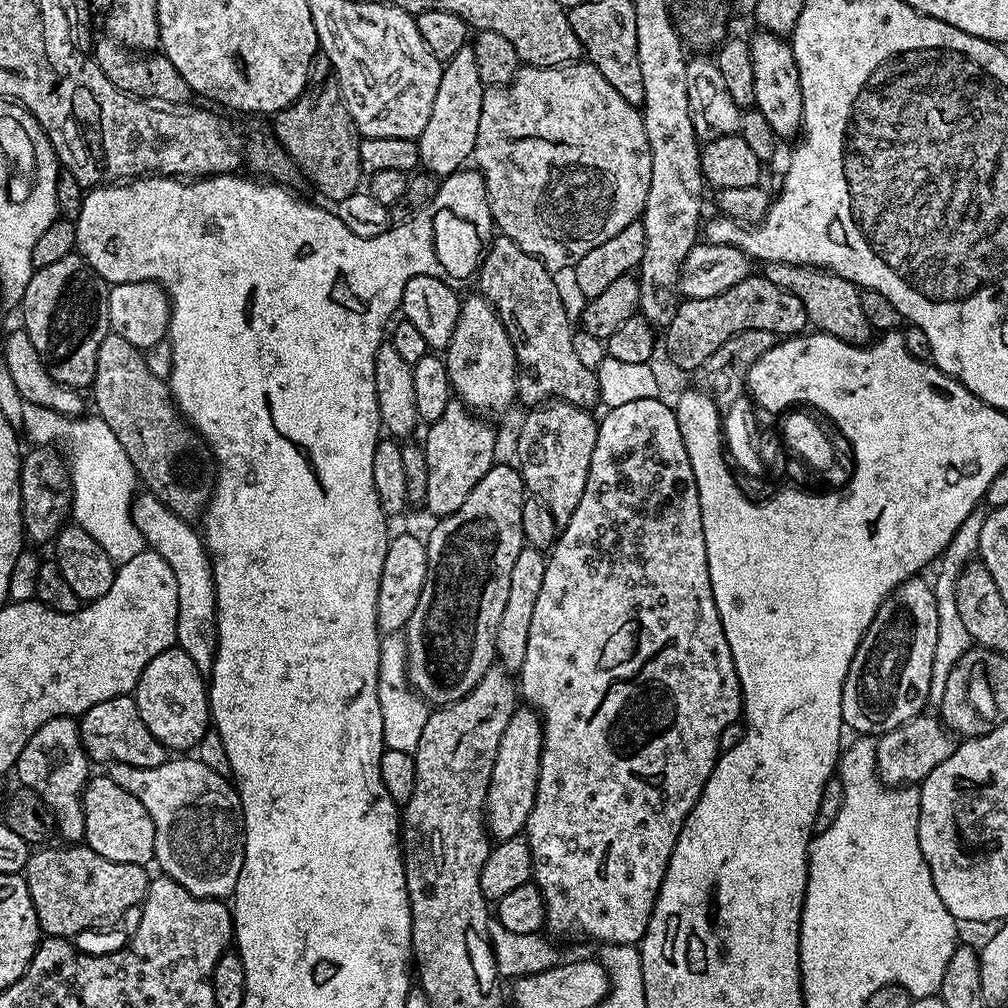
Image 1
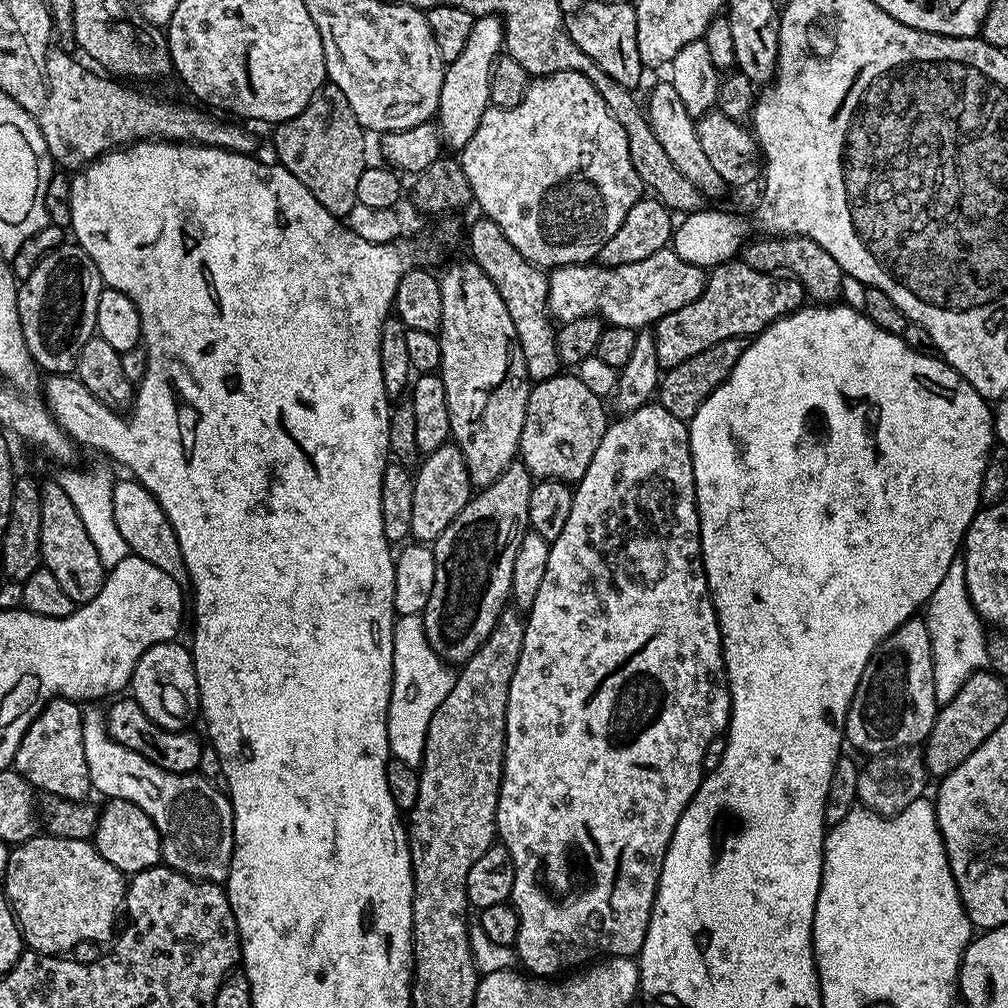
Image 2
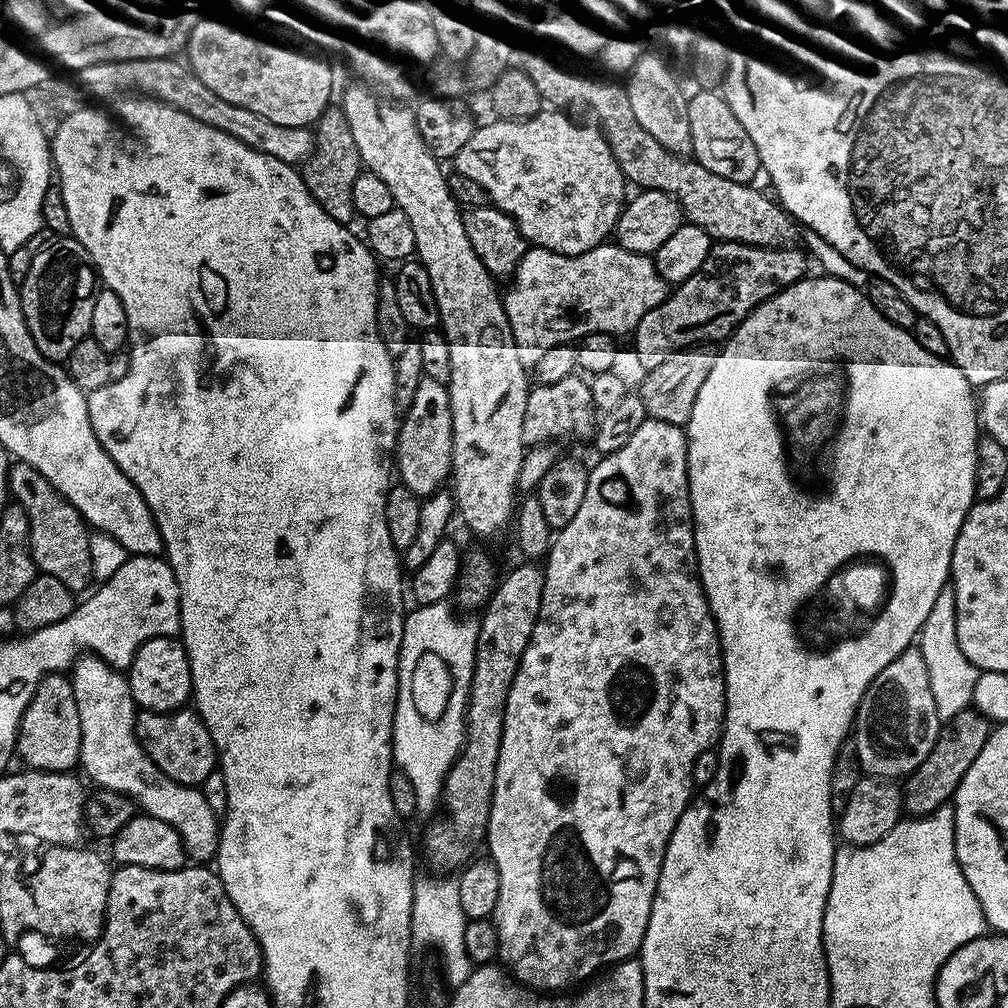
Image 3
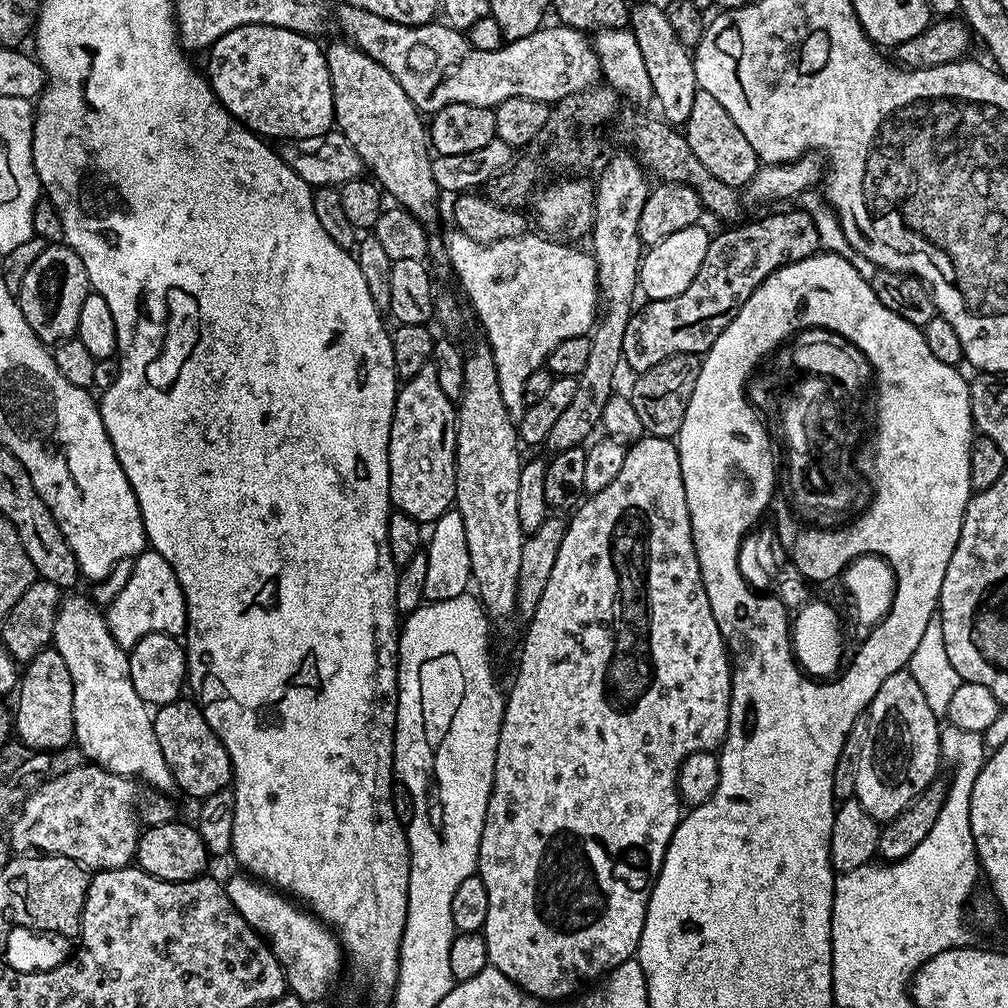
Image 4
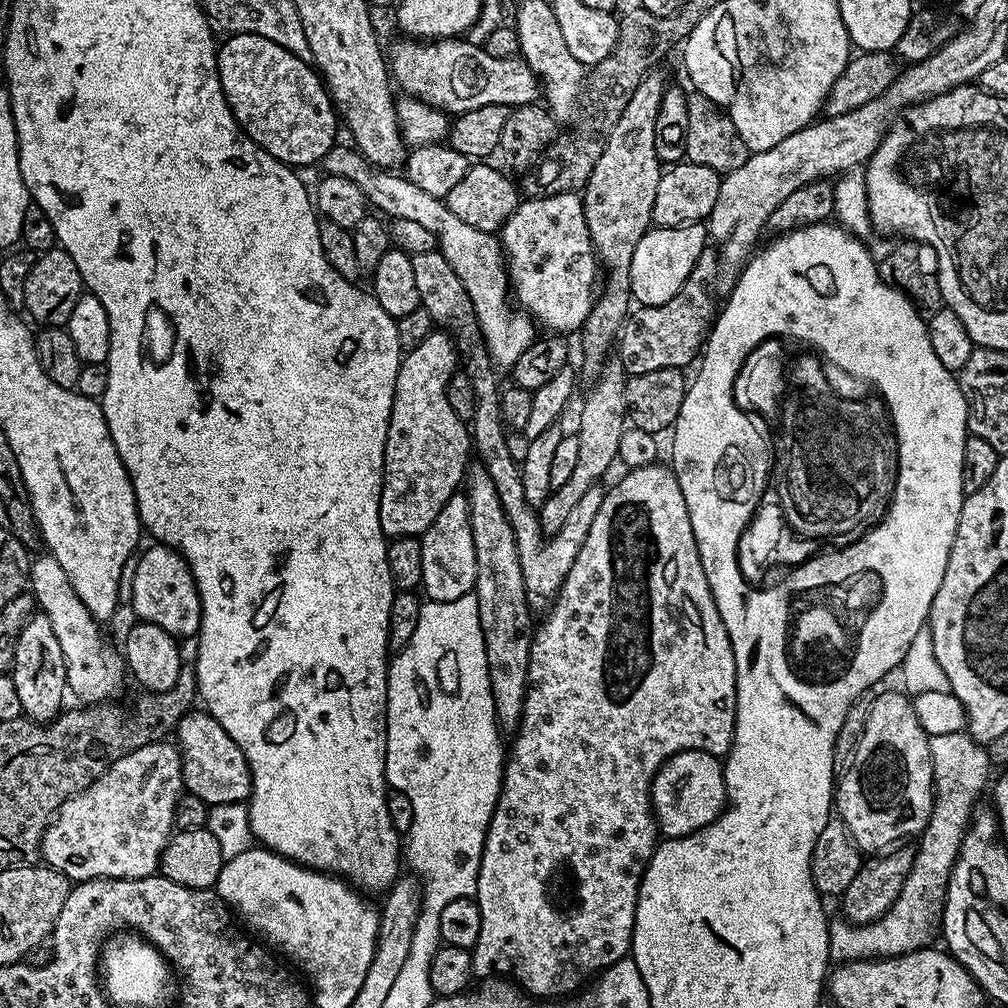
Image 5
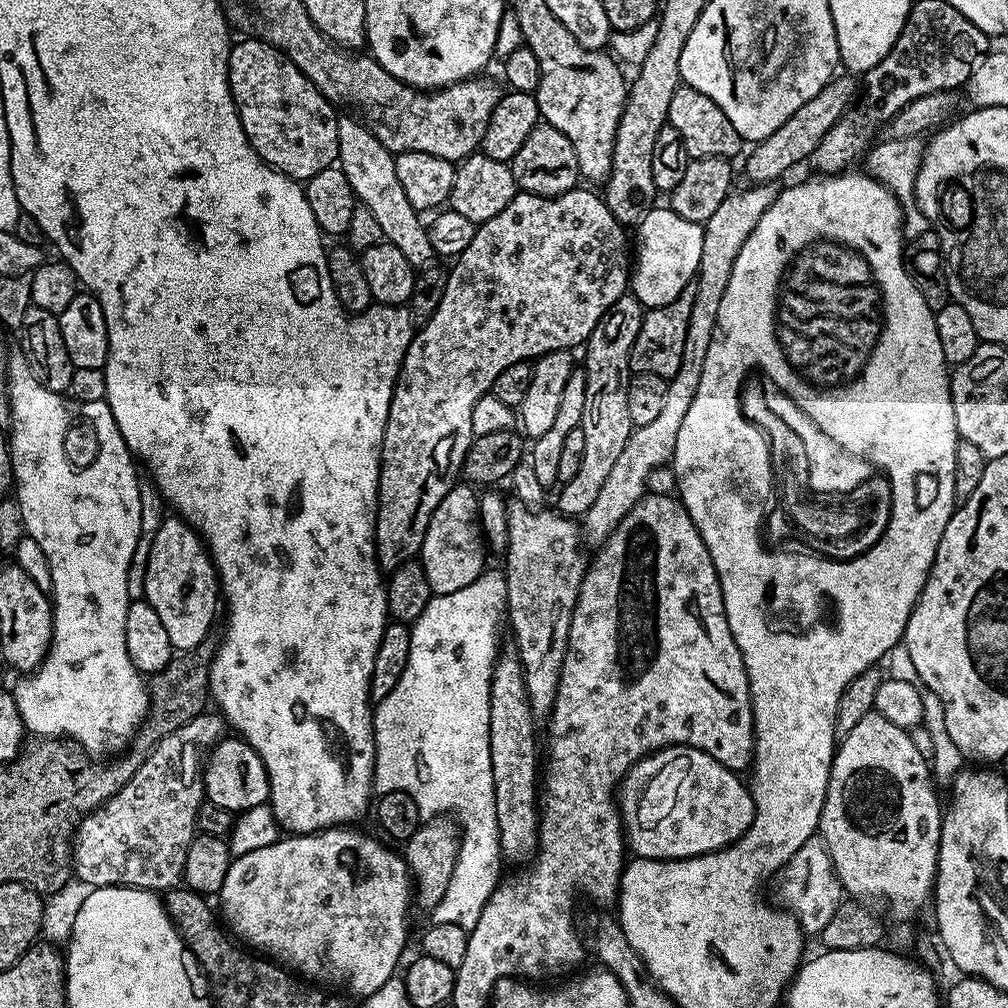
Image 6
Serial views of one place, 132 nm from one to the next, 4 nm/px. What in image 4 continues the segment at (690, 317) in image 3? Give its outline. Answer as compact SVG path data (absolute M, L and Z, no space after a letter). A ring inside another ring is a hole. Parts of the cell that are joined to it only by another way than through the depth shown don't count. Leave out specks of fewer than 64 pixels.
M772 212L761 220L752 220L749 224L737 223L728 226L725 232L720 232L711 237L706 250L706 258L702 258L702 266L698 266L698 274L694 274L694 282L682 290L674 298L661 300L648 300L645 308L633 311L630 322L626 326L626 334L622 338L622 354L626 362L638 373L658 366L666 358L674 354L704 354L714 346L718 334L726 330L734 322L738 310L746 306L746 298L770 278L782 266L802 262L802 258L810 258L821 251L818 238L818 226L814 226L814 218L808 212Z

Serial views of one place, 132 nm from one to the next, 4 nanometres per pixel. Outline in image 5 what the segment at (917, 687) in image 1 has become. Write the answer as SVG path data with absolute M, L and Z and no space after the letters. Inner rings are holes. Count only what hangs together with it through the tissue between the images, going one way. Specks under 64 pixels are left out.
M903 691L884 692L872 701L872 709L866 718L866 730L858 742L858 750L854 754L851 766L839 777L834 788L834 808L839 819L844 821L848 831L852 834L852 840L857 848L864 854L880 854L891 849L897 842L904 842L907 836L919 837L923 833L924 827L928 824L928 819L932 813L932 801L934 799L934 785L932 783L932 746L928 744L928 737L922 730L922 722L918 722L916 705Z

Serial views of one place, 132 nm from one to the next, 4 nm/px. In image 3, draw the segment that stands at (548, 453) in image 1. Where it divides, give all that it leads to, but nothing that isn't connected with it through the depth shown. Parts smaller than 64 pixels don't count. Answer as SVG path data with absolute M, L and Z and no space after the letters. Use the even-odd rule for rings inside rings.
M574 374L562 382L536 384L526 398L526 418L522 418L522 438L525 445L555 445L556 440L593 439L598 427L598 411L592 402L589 381Z

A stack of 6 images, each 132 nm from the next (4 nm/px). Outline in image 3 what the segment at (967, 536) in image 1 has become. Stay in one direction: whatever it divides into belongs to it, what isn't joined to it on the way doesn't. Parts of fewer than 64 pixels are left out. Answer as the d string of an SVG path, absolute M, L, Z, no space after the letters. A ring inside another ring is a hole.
M945 586L942 594L934 602L930 615L922 626L918 637L918 647L922 658L926 658L927 674L930 675L931 694L934 696L935 709L942 720L951 720L965 711L972 703L974 683L977 682L979 669L962 654L958 646L958 630L956 629L956 607L954 606L954 590Z

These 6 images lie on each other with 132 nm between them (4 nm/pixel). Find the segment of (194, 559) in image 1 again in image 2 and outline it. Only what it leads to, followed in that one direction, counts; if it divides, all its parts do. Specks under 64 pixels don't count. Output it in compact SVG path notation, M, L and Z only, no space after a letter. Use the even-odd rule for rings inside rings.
M127 478L112 489L112 513L118 526L118 534L126 538L128 551L133 556L141 556L146 562L158 566L158 570L166 570L175 580L188 580L188 571L182 558L182 550L178 546L178 538L162 510L162 506L152 497L150 490L140 485L139 480Z

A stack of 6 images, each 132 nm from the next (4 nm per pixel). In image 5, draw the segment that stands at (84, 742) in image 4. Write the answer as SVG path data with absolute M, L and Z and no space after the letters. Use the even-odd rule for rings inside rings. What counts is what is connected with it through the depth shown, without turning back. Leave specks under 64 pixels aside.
M43 554L31 561L28 570L30 595L38 605L39 611L50 618L50 626L54 626L54 635L62 645L62 654L66 658L66 678L68 692L76 695L81 705L91 706L112 702L124 688L126 665L123 655L99 632L96 617L86 610L86 606L70 586L70 578L51 554Z

